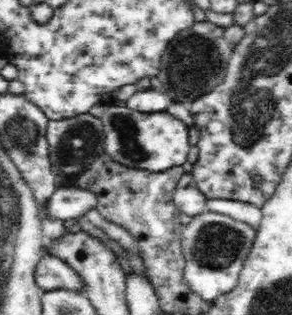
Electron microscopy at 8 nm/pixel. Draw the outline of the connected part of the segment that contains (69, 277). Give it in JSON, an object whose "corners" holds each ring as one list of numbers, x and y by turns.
{"corners":[[45,253,34,267,36,284,43,290,80,290,84,291,84,283,78,273,62,259]]}

